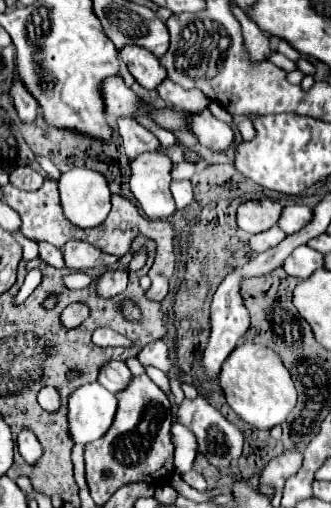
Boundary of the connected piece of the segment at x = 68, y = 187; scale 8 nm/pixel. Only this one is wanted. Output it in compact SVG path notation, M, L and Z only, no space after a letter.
M71 169L59 179L61 209L69 223L91 229L105 221L111 209L111 191L101 173Z

